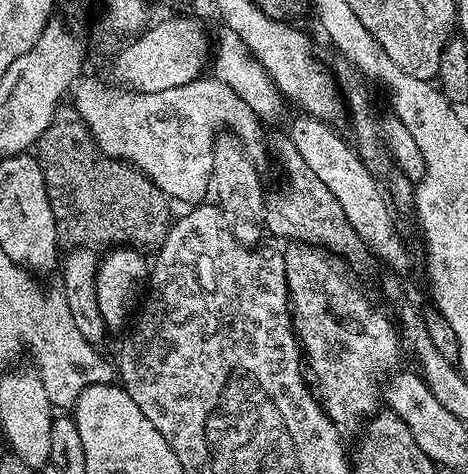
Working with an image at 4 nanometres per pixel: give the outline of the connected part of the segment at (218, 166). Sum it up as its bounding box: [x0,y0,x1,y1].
[211,131,265,246]

